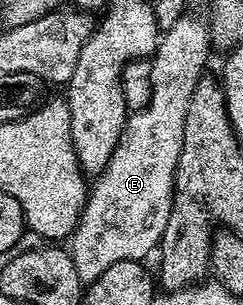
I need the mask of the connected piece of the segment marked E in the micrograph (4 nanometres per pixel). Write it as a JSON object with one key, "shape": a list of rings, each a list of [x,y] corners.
{"shape":[[[184,16],[160,35],[157,50],[151,59],[151,100],[147,100],[144,108],[132,111],[126,117],[121,139],[117,141],[115,152],[109,156],[109,163],[96,175],[94,182],[97,183],[94,186],[92,183],[88,191],[81,219],[67,246],[82,284],[103,276],[111,264],[119,264],[123,260],[145,260],[152,250],[154,253],[158,249],[173,207],[173,185],[179,152],[183,148],[183,120],[187,120],[187,104],[191,104],[191,92],[195,90],[195,84],[206,73],[205,61],[209,58],[209,50],[209,27],[202,19],[200,22],[197,18]]]}

